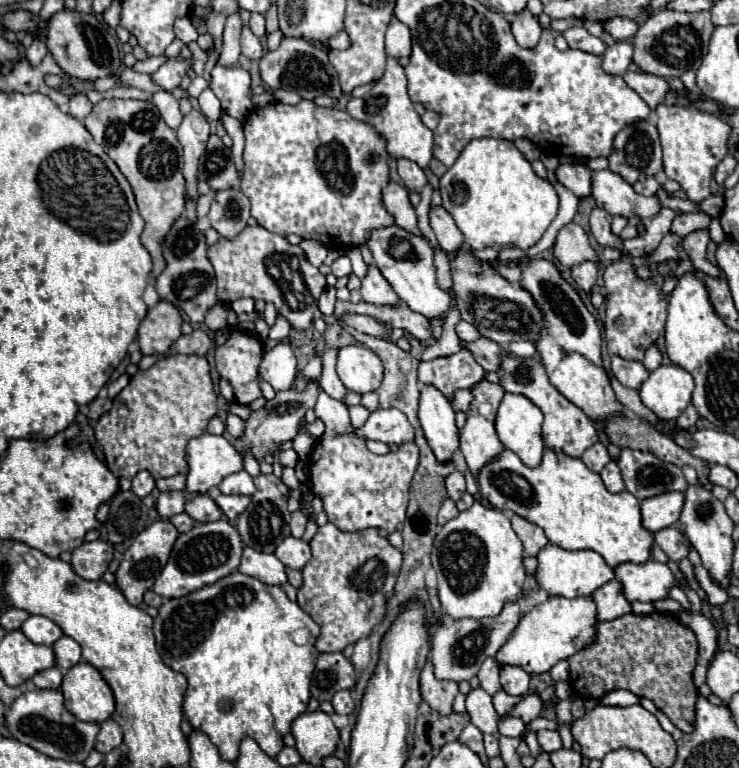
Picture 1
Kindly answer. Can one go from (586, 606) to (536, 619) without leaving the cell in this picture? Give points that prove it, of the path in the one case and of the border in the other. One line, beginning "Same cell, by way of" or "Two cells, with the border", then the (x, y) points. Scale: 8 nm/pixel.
Same cell, by way of (549, 621)

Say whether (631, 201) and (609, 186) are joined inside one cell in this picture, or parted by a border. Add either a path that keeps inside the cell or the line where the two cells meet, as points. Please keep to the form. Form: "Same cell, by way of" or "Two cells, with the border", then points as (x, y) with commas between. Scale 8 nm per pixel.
Same cell, by way of (625, 190)

